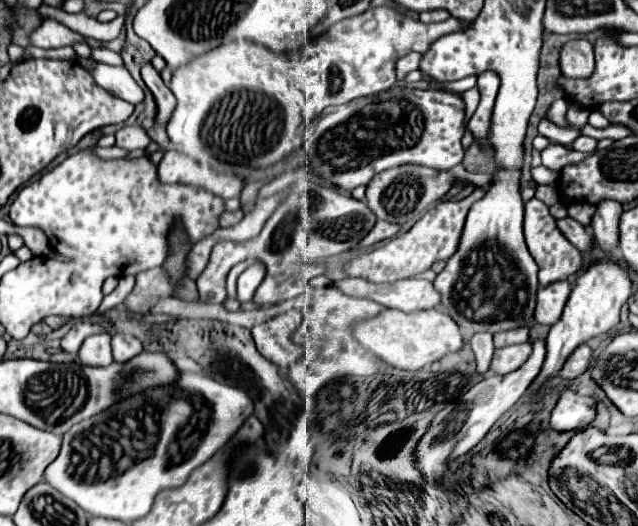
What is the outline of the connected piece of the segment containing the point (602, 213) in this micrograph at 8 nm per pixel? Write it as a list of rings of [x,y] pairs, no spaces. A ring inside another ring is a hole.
[[[606,199],[604,203],[596,205],[596,213],[592,215],[592,229],[594,229],[594,237],[598,239],[600,247],[604,251],[612,251],[618,247],[618,219],[622,215],[622,205],[616,201]]]

